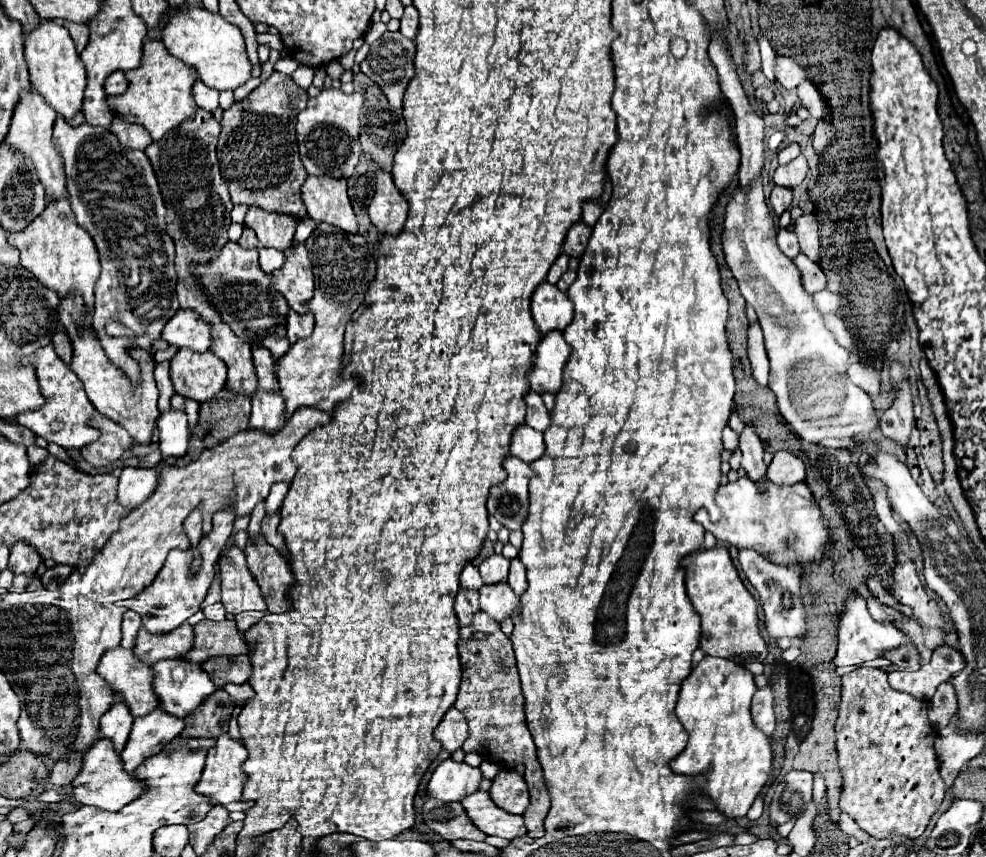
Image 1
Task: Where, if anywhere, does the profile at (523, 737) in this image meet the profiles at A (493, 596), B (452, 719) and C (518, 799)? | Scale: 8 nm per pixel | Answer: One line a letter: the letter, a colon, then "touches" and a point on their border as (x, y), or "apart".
A: touches (490, 616)
B: touches (466, 723)
C: touches (528, 793)

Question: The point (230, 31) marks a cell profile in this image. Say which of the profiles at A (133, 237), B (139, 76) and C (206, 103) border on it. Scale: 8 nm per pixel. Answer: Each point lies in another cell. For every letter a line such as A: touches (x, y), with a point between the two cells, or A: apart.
A: apart
B: touches (180, 59)
C: touches (207, 85)

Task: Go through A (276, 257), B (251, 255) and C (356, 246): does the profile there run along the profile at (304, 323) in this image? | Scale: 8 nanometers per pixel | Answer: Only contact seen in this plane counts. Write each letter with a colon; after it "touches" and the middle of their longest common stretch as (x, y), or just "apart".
A: apart
B: touches (286, 328)
C: touches (312, 330)

